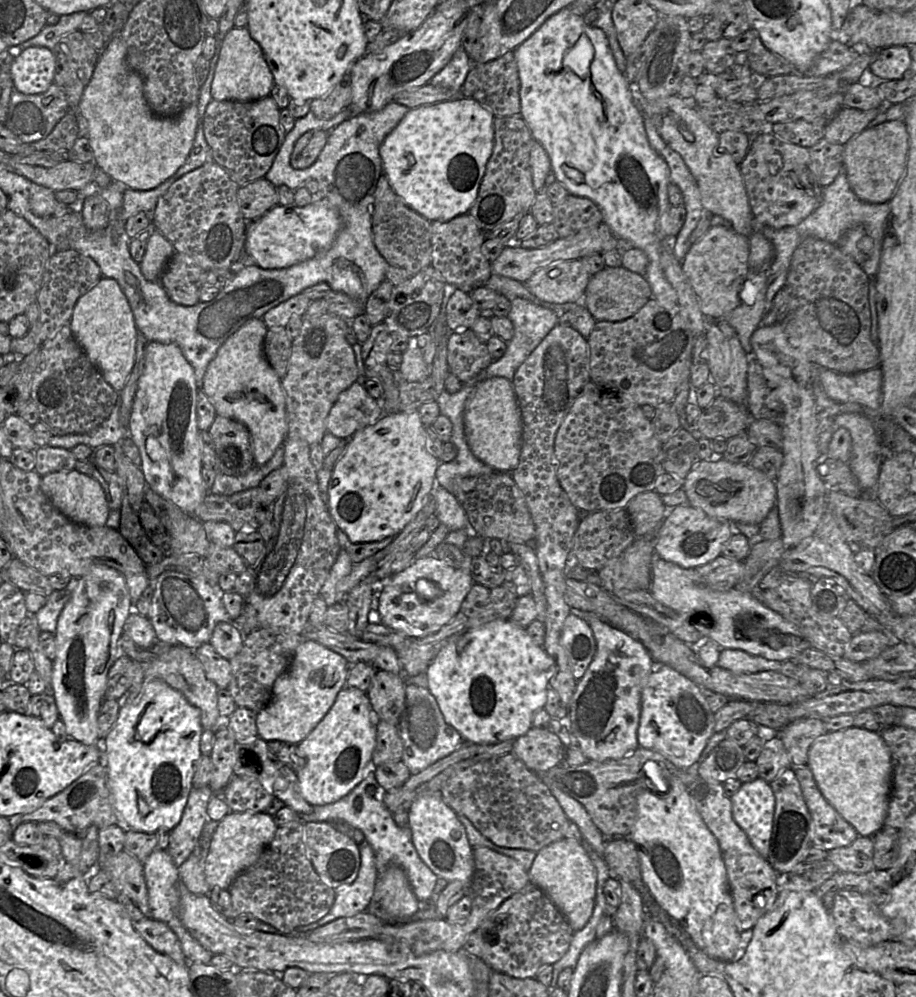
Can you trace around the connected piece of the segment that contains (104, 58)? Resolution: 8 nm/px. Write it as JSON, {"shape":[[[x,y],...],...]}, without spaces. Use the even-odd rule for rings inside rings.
{"shape":[[[119,34],[110,38],[100,52],[93,75],[87,84],[79,104],[81,114],[88,123],[88,139],[94,151],[94,163],[113,180],[124,183],[133,190],[151,190],[162,184],[185,163],[196,135],[198,105],[191,104],[177,116],[154,114],[148,106],[142,90],[142,78],[127,63],[127,49]]]}

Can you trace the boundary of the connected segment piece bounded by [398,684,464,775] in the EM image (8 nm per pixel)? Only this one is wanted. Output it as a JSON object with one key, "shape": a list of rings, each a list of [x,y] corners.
{"shape":[[[407,684],[405,690],[405,707],[399,718],[398,731],[403,744],[401,761],[412,775],[454,752],[464,740],[445,722],[437,701],[427,688]]]}

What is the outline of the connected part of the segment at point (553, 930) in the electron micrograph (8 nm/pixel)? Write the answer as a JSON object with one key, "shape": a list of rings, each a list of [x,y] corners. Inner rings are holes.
{"shape":[[[529,883],[491,912],[475,931],[481,940],[481,959],[496,972],[513,978],[535,978],[545,965],[553,965],[568,951],[574,931],[551,899],[536,885]]]}

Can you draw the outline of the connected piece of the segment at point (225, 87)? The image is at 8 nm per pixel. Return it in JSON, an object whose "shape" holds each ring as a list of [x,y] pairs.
{"shape":[[[233,27],[225,36],[214,79],[211,96],[215,100],[251,101],[269,96],[274,78],[260,45],[251,37],[247,27]]]}

